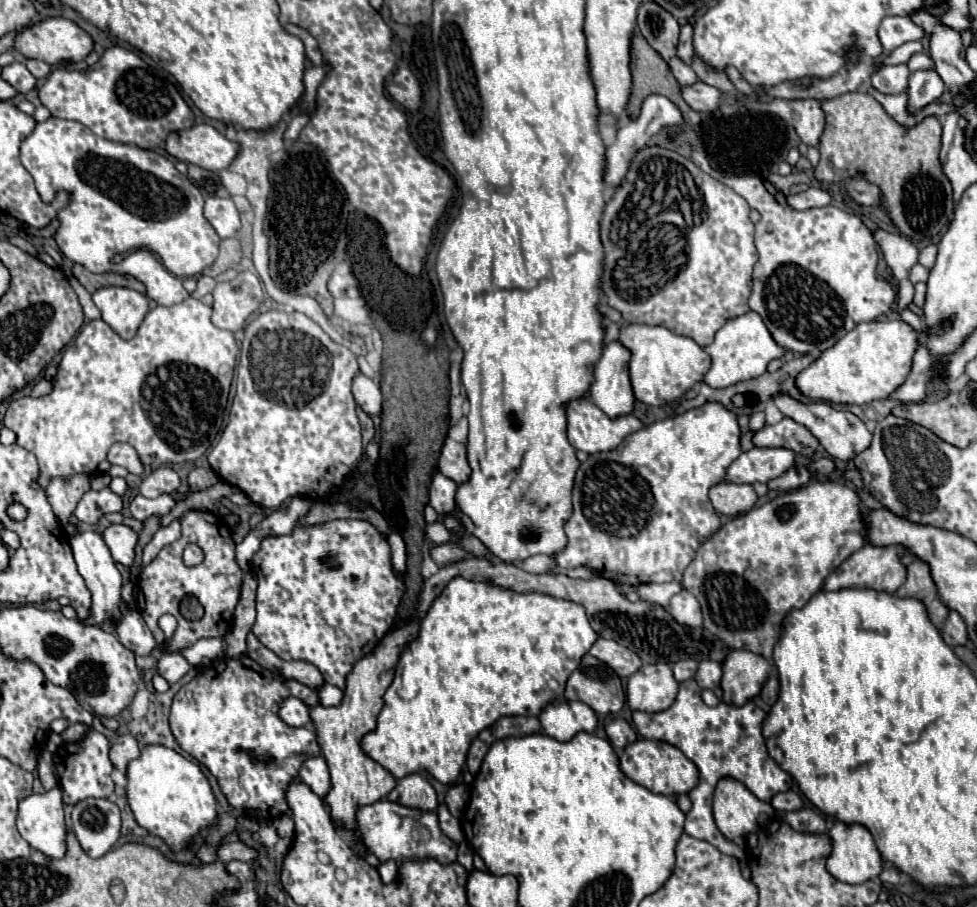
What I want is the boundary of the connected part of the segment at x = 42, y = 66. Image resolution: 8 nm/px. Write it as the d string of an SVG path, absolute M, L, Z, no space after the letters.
M26 59L24 65L28 67L28 71L38 79L38 81L44 81L50 73L50 65L44 63L44 61L38 61L38 59Z

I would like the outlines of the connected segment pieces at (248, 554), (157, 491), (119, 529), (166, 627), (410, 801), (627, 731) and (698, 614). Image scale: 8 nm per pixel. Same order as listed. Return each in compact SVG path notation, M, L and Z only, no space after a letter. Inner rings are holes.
M250 531L245 539L236 545L235 559L242 571L250 571L251 559L258 549L260 549L260 533L256 531Z
M160 467L160 469L154 469L150 475L144 477L144 481L140 485L140 493L144 497L154 499L162 493L174 493L178 487L180 487L178 473L170 467Z
M110 525L104 531L104 541L112 553L112 559L124 567L130 567L134 561L134 545L138 535L126 525Z
M162 615L160 619L158 619L158 627L166 633L166 637L172 637L172 633L177 628L177 621L172 615Z
M420 773L402 777L396 789L386 799L400 803L404 807L416 807L422 811L434 811L438 807L434 787Z
M620 717L606 725L606 735L608 735L608 739L610 739L610 743L616 751L622 751L626 745L630 745L638 739L632 725L626 719L620 719Z
M682 589L680 593L676 593L670 599L670 615L682 623L682 625L690 625L690 627L702 627L702 611L700 611L700 603L698 599L694 599L694 595L686 589Z

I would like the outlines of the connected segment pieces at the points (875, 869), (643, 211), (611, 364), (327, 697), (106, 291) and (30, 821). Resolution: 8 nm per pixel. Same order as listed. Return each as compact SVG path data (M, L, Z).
M836 821L834 827L828 831L828 835L832 837L832 853L828 857L828 871L842 883L848 883L848 885L860 885L864 881L870 881L870 879L876 879L884 867L884 859L874 843L874 837L872 833L858 825L858 823L842 823L842 821Z
M642 147L640 151L636 151L636 155L632 159L626 179L618 187L614 187L610 199L606 201L602 223L600 223L600 227L602 227L600 237L602 237L602 245L604 245L604 253L606 253L606 257L604 257L604 295L606 295L608 305L618 309L622 313L624 321L628 321L628 323L664 325L678 335L694 339L700 347L706 347L708 343L712 343L716 331L728 319L738 317L750 309L748 307L748 295L752 291L752 267L758 261L758 253L754 247L754 223L750 221L748 213L750 213L750 207L738 193L734 193L730 187L716 181L714 177L706 175L690 159L678 155L676 151L664 149L664 147Z
M612 341L604 347L604 353L594 369L594 383L590 387L590 399L608 415L620 417L632 413L634 393L628 375L630 351Z
M324 685L320 689L320 703L322 705L338 705L344 697L344 691L338 689L338 687L332 687L332 685Z
M102 287L94 295L102 319L122 337L132 339L148 311L148 297L126 287Z
M54 787L44 793L32 793L24 797L18 805L18 831L30 843L32 849L44 853L50 859L62 859L66 853L66 825L62 811L62 789Z

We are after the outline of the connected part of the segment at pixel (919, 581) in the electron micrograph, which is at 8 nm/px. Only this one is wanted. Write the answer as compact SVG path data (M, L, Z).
M914 561L908 565L906 583L896 591L896 595L920 599L928 607L928 615L932 623L938 629L942 629L942 623L946 621L946 615L950 613L950 609L940 601L940 595L930 577L930 565L926 561Z

